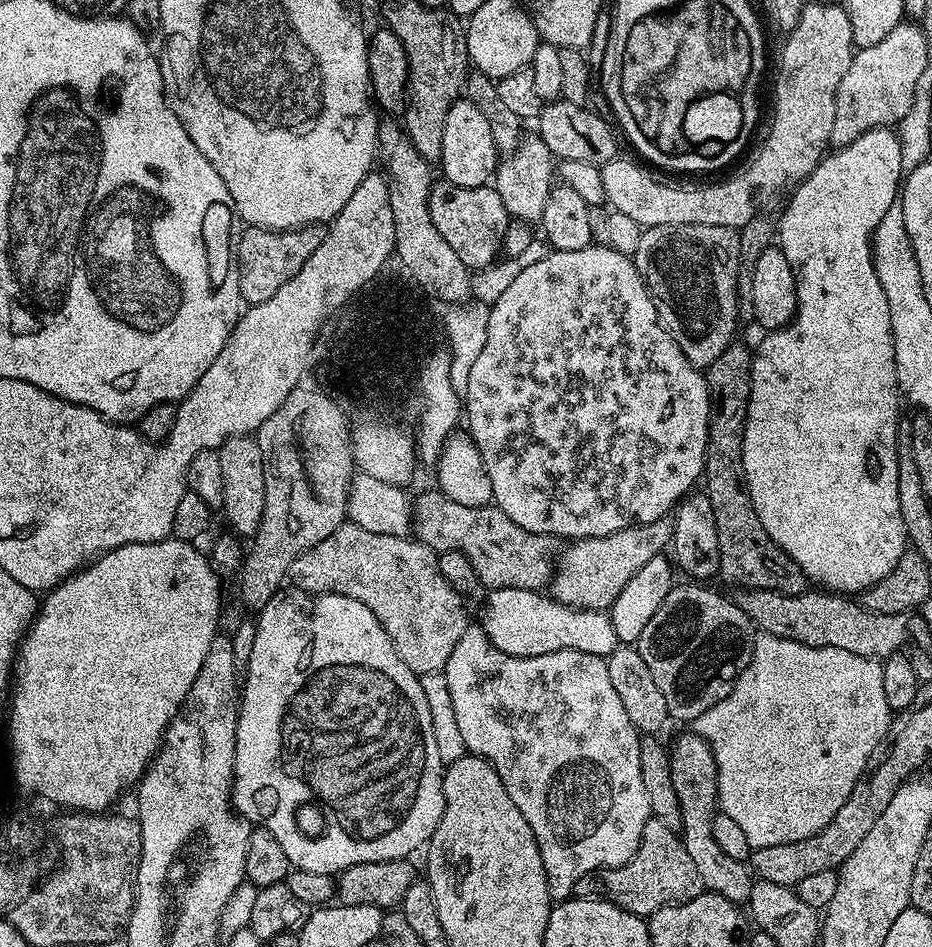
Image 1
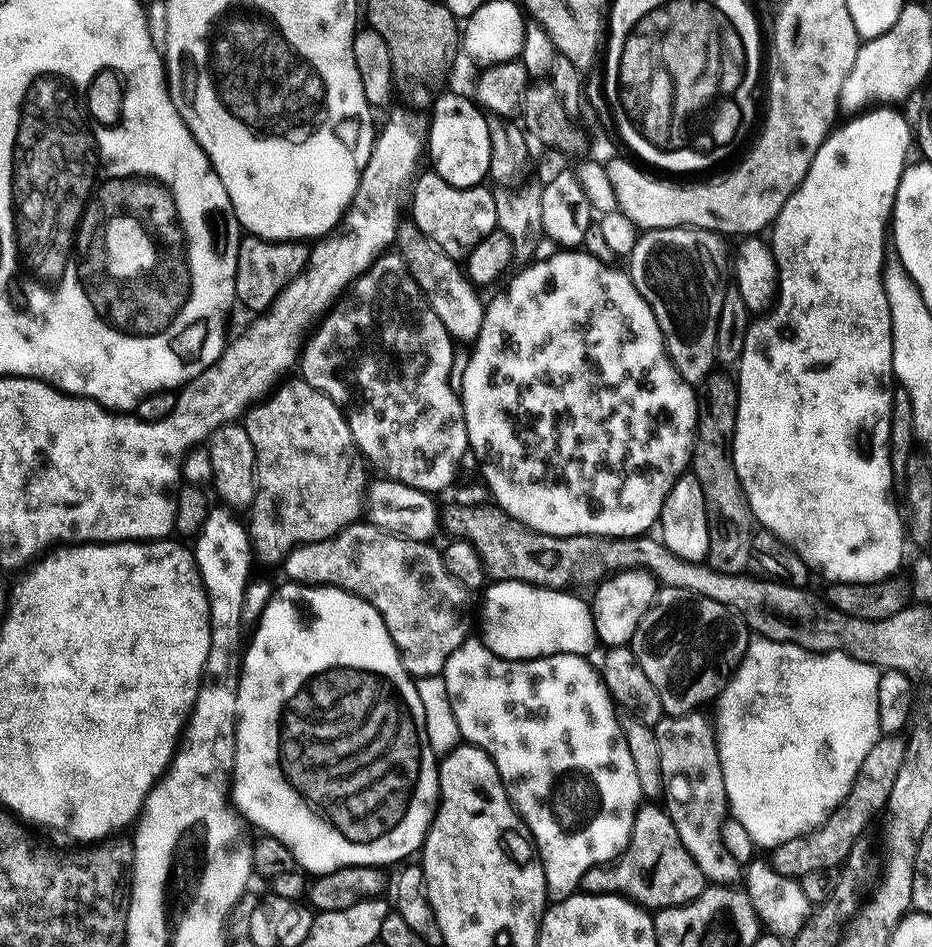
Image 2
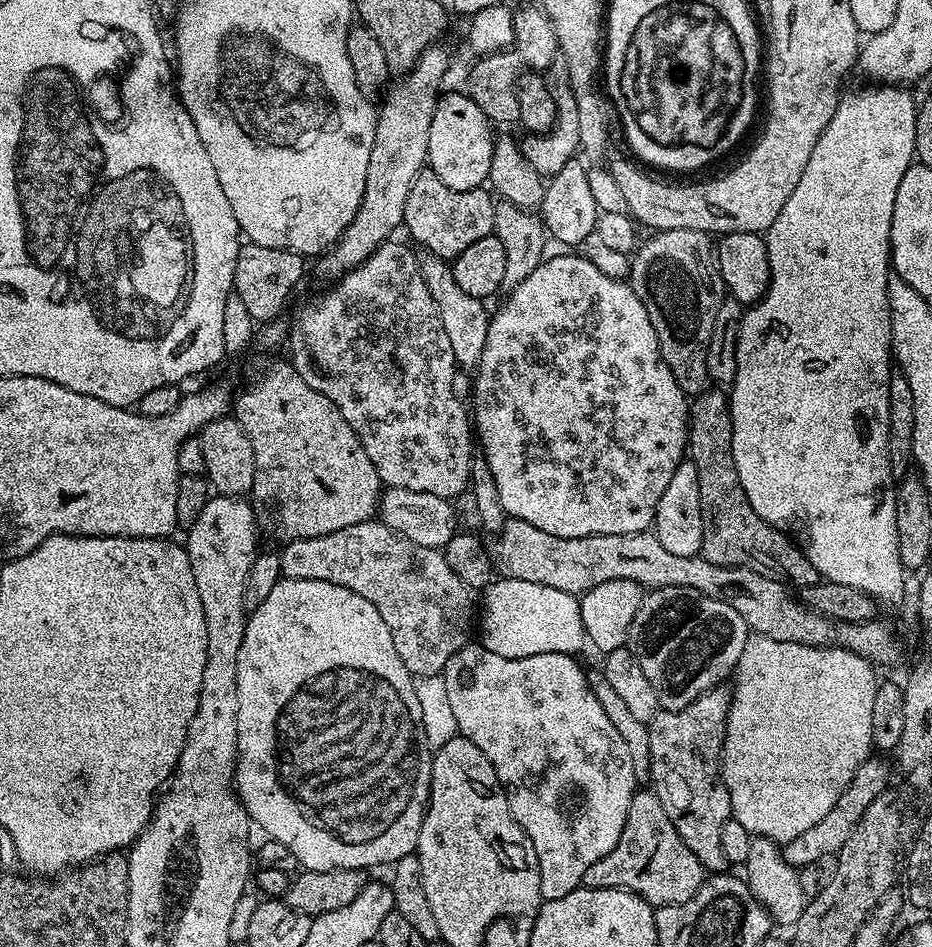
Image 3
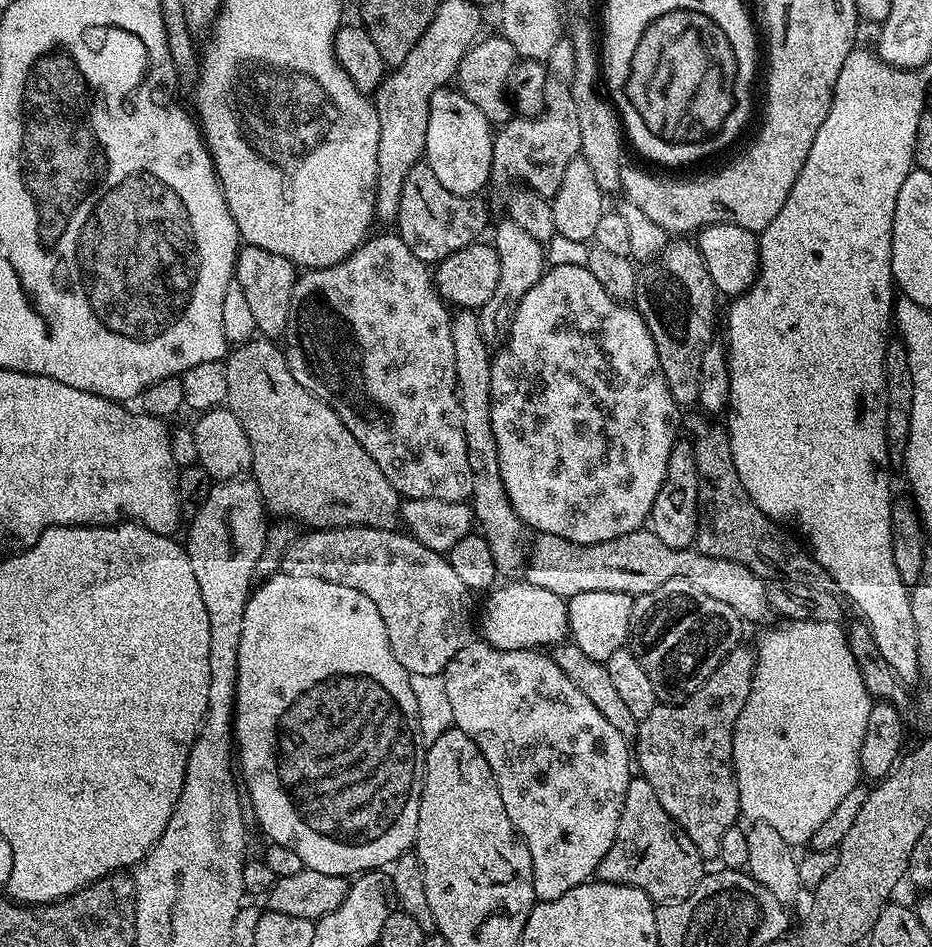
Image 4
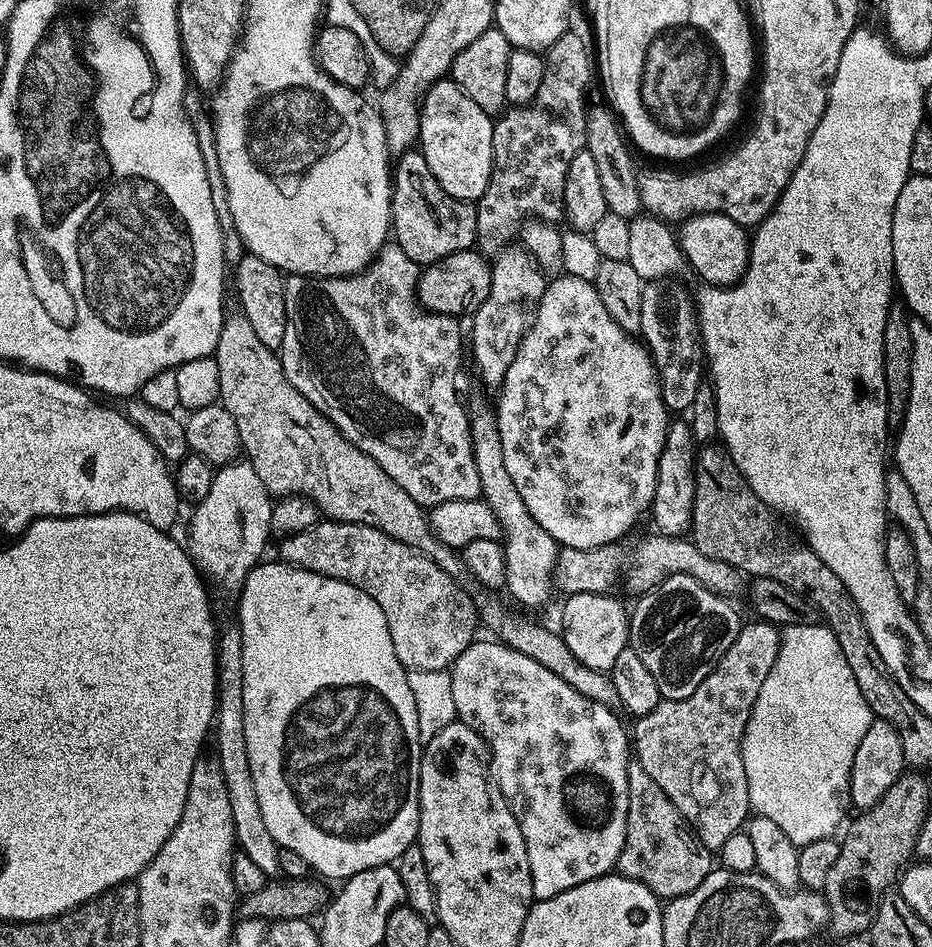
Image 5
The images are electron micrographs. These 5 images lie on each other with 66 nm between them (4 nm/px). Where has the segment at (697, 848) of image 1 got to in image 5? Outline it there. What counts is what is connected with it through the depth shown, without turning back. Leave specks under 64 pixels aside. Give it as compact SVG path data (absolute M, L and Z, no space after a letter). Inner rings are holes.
M767 622L745 623L730 650L702 678L702 686L681 700L661 699L650 714L635 721L634 756L666 790L666 798L684 818L687 827L709 850L718 850L730 834L741 831L750 816L746 766L742 766L740 738L754 710L758 690L774 666L780 649L781 629Z

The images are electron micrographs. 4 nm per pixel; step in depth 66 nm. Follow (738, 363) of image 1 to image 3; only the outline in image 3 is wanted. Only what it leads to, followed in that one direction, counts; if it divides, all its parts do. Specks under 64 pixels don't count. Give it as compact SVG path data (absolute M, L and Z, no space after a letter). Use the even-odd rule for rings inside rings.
M712 386L691 401L686 452L694 462L694 470L698 470L698 498L702 498L704 527L700 555L706 562L749 568L796 590L821 582L820 572L806 558L803 547L787 531L763 520L758 510L750 506L746 490L742 490L738 466L734 466L732 457L732 414L727 391Z

